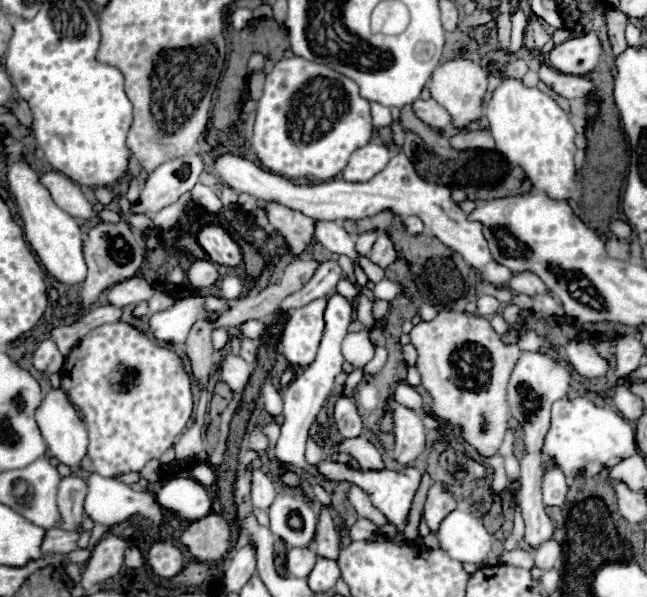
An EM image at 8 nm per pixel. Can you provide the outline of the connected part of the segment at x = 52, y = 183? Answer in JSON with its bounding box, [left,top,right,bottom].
[40,171,94,221]

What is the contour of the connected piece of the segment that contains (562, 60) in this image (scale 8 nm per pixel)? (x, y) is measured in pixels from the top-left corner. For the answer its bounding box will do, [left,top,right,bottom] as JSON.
[548,33,602,75]

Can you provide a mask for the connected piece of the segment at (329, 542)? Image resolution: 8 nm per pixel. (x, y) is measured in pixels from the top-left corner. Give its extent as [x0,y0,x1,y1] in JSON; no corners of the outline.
[316,505,340,559]

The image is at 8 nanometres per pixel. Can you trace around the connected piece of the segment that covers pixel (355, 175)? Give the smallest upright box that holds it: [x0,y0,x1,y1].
[342,139,392,181]

